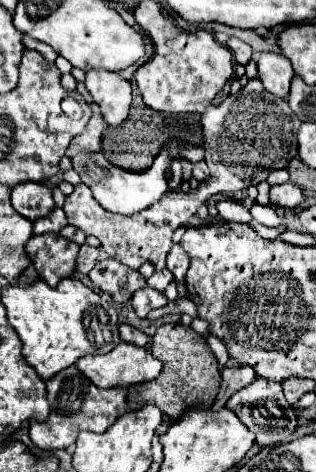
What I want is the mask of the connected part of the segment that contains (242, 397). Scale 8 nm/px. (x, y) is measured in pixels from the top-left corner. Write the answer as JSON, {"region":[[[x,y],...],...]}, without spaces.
{"region":[[[256,378],[248,388],[238,390],[226,404],[228,410],[232,410],[242,422],[244,426],[256,434],[256,444],[266,448],[266,446],[278,446],[284,444],[288,436],[294,434],[294,430],[298,428],[296,422],[296,408],[290,406],[284,400],[282,394],[282,384],[274,382],[274,380],[266,380],[266,378]]]}

